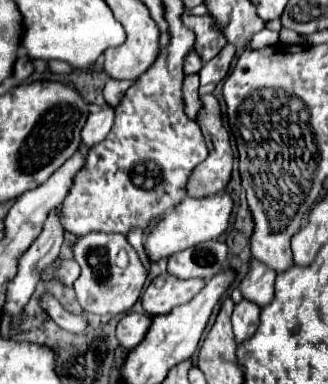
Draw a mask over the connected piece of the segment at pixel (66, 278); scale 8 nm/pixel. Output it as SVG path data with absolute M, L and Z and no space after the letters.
M57 258L49 268L43 270L41 274L41 282L49 282L49 280L55 280L59 282L63 288L71 288L75 284L75 280L79 278L79 264L71 258L71 260L63 260L63 258Z

